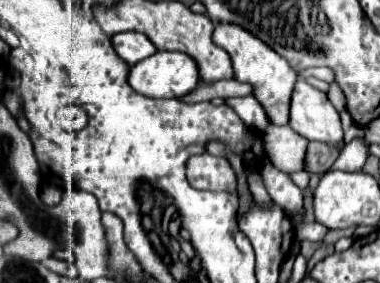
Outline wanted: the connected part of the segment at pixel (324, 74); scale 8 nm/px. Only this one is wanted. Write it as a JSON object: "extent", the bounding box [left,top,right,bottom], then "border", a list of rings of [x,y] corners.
{"extent":[299,67,333,83],"border":[[[321,67],[321,69],[303,69],[303,71],[299,71],[299,77],[301,77],[301,79],[317,77],[317,79],[321,79],[321,81],[331,83],[331,81],[333,81],[333,71],[329,71],[327,67]]]}

